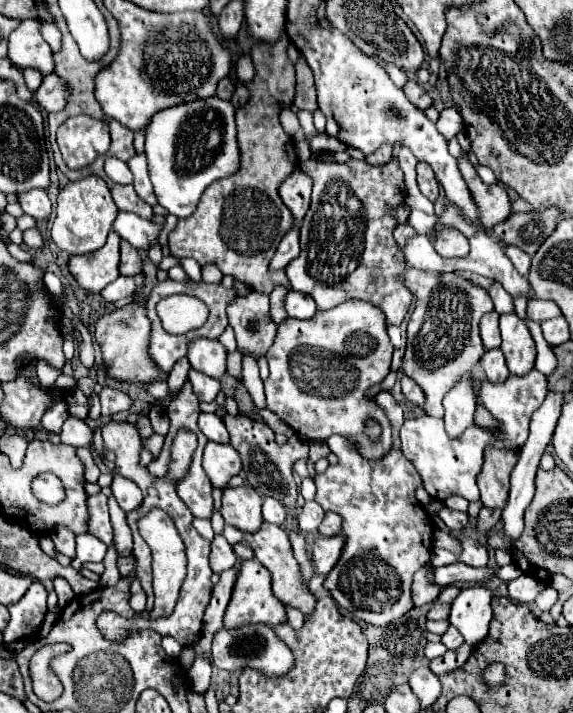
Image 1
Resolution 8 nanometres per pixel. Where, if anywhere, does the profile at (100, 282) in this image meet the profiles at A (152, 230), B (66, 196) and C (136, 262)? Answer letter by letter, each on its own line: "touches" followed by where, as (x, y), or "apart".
A: touches (117, 233)
B: touches (94, 250)
C: touches (119, 258)

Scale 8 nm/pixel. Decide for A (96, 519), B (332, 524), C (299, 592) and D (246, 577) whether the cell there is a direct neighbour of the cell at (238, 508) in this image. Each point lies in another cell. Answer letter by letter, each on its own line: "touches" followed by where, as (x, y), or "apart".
A: apart
B: apart
C: touches (255, 531)
D: apart

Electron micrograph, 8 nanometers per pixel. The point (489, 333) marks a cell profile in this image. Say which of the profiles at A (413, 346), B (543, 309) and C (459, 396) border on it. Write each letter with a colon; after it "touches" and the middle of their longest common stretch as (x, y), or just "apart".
A: touches (479, 329)
B: apart
C: apart

